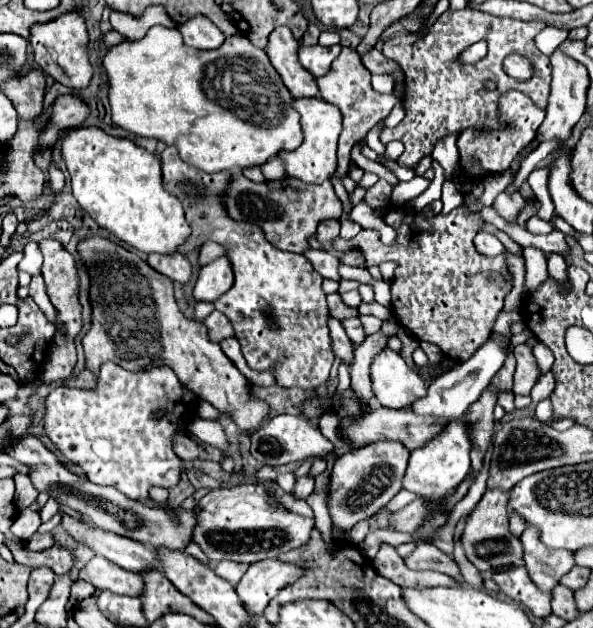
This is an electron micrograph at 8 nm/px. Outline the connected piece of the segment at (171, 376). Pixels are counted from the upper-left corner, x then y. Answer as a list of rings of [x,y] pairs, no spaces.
[[[106,362],[100,370],[96,388],[68,388],[60,386],[46,396],[44,432],[54,446],[94,484],[114,486],[132,500],[150,502],[150,488],[172,488],[180,482],[182,458],[174,452],[174,438],[186,430],[190,418],[196,414],[196,396],[188,392],[178,376],[168,366],[152,366],[148,370],[132,372],[114,362]]]

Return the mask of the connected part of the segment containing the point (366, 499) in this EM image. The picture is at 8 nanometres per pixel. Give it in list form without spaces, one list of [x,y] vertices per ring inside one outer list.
[[[380,440],[368,446],[340,454],[330,478],[328,510],[338,528],[348,532],[356,522],[368,520],[384,508],[394,494],[402,490],[402,478],[408,468],[410,452],[398,440]]]

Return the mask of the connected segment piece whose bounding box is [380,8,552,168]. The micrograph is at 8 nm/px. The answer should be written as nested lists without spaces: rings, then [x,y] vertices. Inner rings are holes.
[[[446,10],[428,36],[424,40],[414,42],[410,34],[398,32],[392,38],[384,42],[382,54],[396,60],[404,70],[404,110],[406,116],[396,128],[384,128],[380,134],[380,140],[386,144],[390,140],[400,140],[404,144],[404,154],[396,160],[398,166],[404,168],[416,168],[416,164],[432,154],[432,148],[436,142],[448,134],[460,134],[464,128],[476,128],[476,124],[488,124],[488,128],[496,128],[500,124],[500,110],[498,100],[508,90],[520,90],[524,94],[532,96],[532,102],[538,108],[546,108],[546,98],[550,92],[550,72],[552,64],[546,54],[542,54],[534,38],[538,32],[546,28],[544,22],[522,22],[514,18],[496,18],[486,12],[472,12],[472,10]],[[486,40],[488,54],[476,64],[458,64],[456,56],[468,48],[474,42]],[[510,54],[522,54],[524,58],[532,60],[534,74],[530,80],[516,80],[504,72],[504,60]],[[488,80],[500,80],[498,90],[484,92],[482,84]]]

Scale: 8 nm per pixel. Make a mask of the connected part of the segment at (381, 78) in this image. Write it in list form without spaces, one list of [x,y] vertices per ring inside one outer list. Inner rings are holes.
[[[376,74],[372,76],[372,88],[380,94],[392,94],[394,92],[396,78],[392,74]]]

